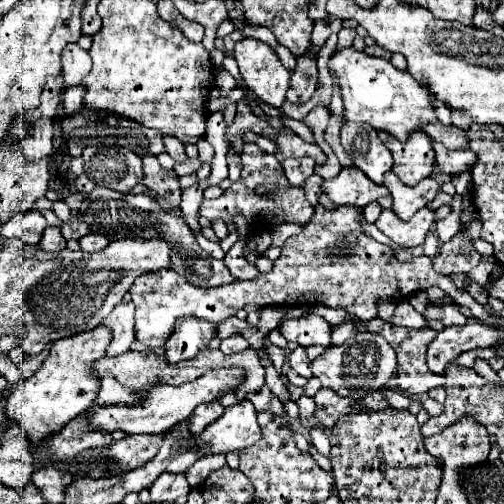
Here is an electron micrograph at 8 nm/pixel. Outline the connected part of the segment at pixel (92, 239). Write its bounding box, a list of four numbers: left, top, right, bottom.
[79,233,109,253]

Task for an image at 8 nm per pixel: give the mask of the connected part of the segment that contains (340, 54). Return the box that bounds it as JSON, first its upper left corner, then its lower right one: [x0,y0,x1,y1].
[327,47,437,139]

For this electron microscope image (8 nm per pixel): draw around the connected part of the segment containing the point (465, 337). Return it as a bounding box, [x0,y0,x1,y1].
[427,319,499,373]

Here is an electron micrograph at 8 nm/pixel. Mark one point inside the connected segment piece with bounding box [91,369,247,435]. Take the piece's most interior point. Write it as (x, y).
(168, 405)

